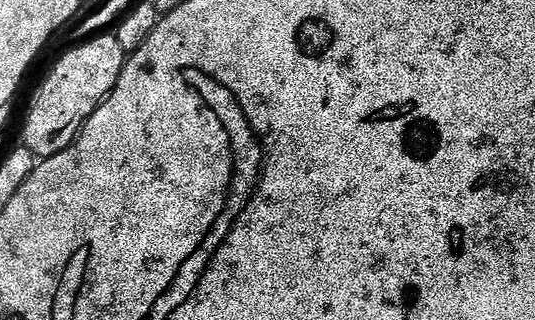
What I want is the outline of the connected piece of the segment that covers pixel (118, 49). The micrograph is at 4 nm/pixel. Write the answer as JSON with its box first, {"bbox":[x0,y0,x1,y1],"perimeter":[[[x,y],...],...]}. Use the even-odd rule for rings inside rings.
{"bbox":[21,35,128,159],"perimeter":[[[96,35],[66,51],[68,53],[52,67],[51,74],[40,83],[39,90],[32,95],[31,102],[27,105],[21,144],[33,151],[37,159],[52,157],[74,145],[75,138],[83,130],[83,124],[93,115],[93,111],[97,111],[99,104],[115,90],[117,79],[128,59],[128,54],[123,52],[121,43],[114,35]]]}

